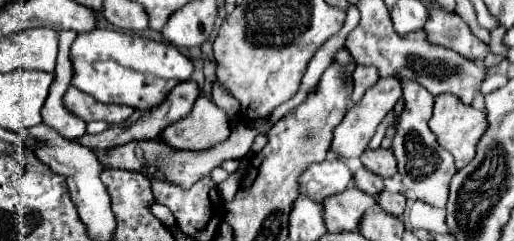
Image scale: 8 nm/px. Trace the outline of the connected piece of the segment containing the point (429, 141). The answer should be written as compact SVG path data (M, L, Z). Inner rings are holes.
M402 79L402 81L404 81L404 111L400 115L398 133L392 141L392 153L398 161L402 183L408 191L414 193L416 199L430 203L434 207L446 207L448 185L452 175L456 173L456 167L454 167L452 155L436 143L436 137L428 127L428 121L434 109L434 97L424 87L420 87L420 83L412 83L408 79Z

